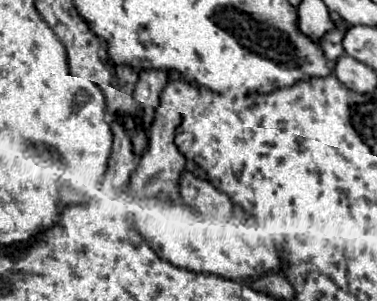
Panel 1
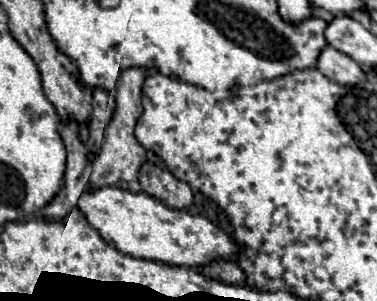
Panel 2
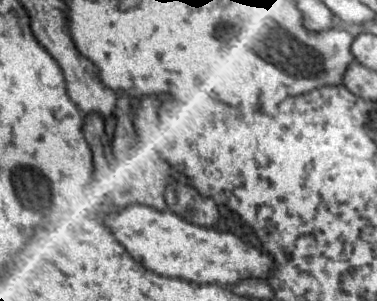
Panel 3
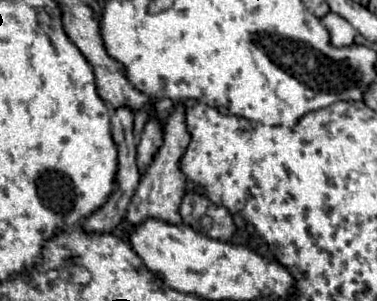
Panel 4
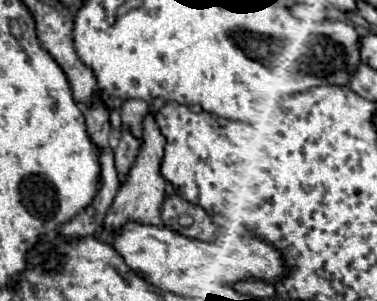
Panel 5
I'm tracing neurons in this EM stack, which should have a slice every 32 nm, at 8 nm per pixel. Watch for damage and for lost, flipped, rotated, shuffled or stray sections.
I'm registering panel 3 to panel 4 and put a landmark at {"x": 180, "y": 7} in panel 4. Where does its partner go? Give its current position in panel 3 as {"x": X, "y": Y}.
{"x": 147, "y": 3}

